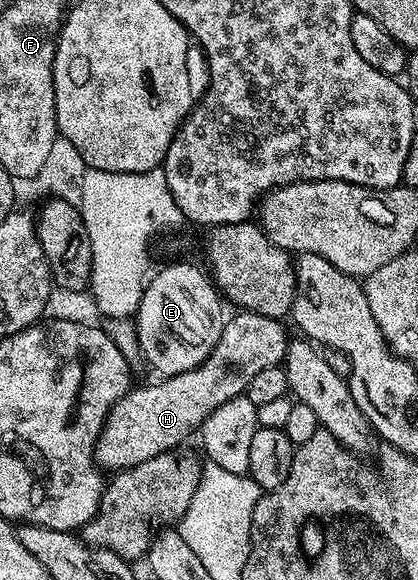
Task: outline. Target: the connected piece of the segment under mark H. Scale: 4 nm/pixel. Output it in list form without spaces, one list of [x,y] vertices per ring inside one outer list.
[[[236,311],[224,322],[224,330],[210,355],[198,367],[190,371],[182,371],[173,377],[156,379],[153,385],[140,385],[128,390],[127,395],[118,399],[114,407],[108,412],[106,423],[96,440],[95,464],[101,470],[119,471],[129,469],[138,463],[146,463],[146,459],[154,459],[159,453],[173,452],[188,436],[195,434],[200,424],[206,420],[211,413],[217,412],[222,403],[230,403],[235,397],[245,396],[248,392],[250,379],[266,371],[266,367],[280,365],[288,350],[290,334],[284,330],[285,322],[275,317],[267,317],[261,313],[249,313],[247,311]]]

